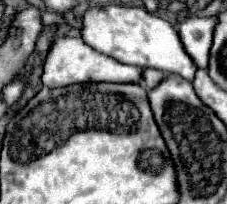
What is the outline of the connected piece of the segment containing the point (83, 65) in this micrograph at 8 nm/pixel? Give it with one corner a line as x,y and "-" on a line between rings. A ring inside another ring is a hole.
56,38
46,62
44,62
44,74
42,82
48,88
60,88
60,86
70,86
70,84
88,84
88,82
116,82
116,84
140,84
142,82
142,72
144,68
132,66
132,64
122,64
110,56
104,56
90,48
82,38

